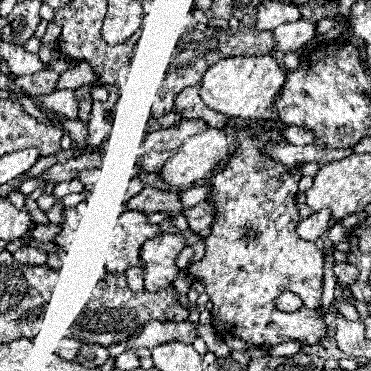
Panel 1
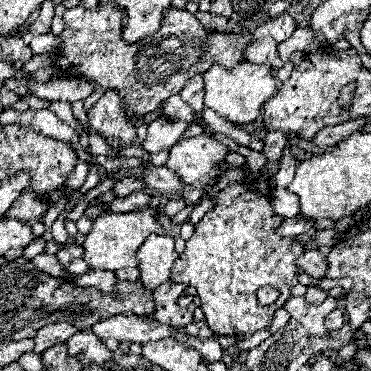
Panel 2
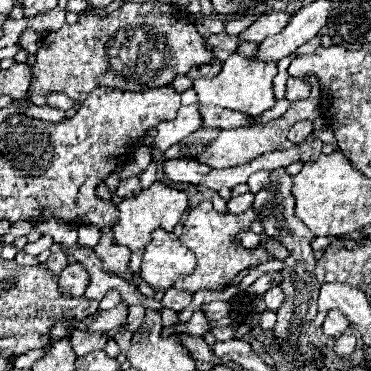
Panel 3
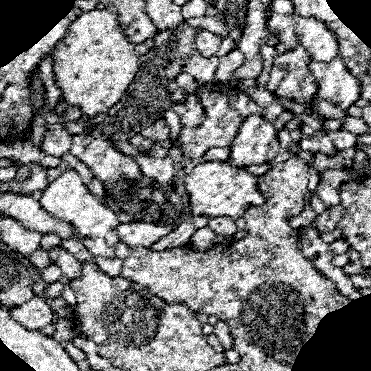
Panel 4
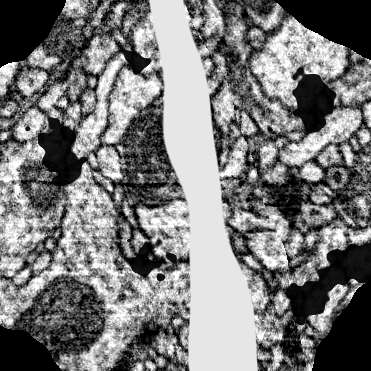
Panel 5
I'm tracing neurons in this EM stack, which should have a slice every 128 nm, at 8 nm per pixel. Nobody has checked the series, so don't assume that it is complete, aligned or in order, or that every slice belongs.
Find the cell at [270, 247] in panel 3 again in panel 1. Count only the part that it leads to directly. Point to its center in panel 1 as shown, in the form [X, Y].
[345, 274]

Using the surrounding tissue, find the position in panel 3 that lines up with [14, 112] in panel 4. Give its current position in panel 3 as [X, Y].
[356, 110]

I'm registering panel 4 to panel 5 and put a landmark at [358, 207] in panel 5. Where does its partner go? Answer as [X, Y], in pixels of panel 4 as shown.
[254, 42]

